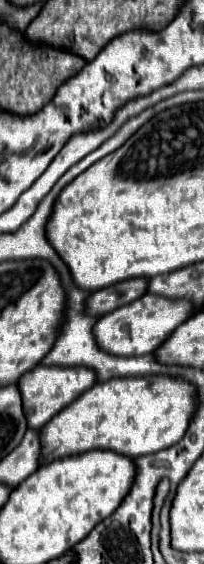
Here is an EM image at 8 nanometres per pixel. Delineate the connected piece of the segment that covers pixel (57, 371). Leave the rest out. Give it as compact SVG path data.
M34 367L26 375L18 379L18 391L22 395L22 409L26 415L26 423L30 429L40 429L46 425L56 413L60 413L66 405L74 401L74 397L82 395L86 389L94 385L94 371L82 371L82 367Z

